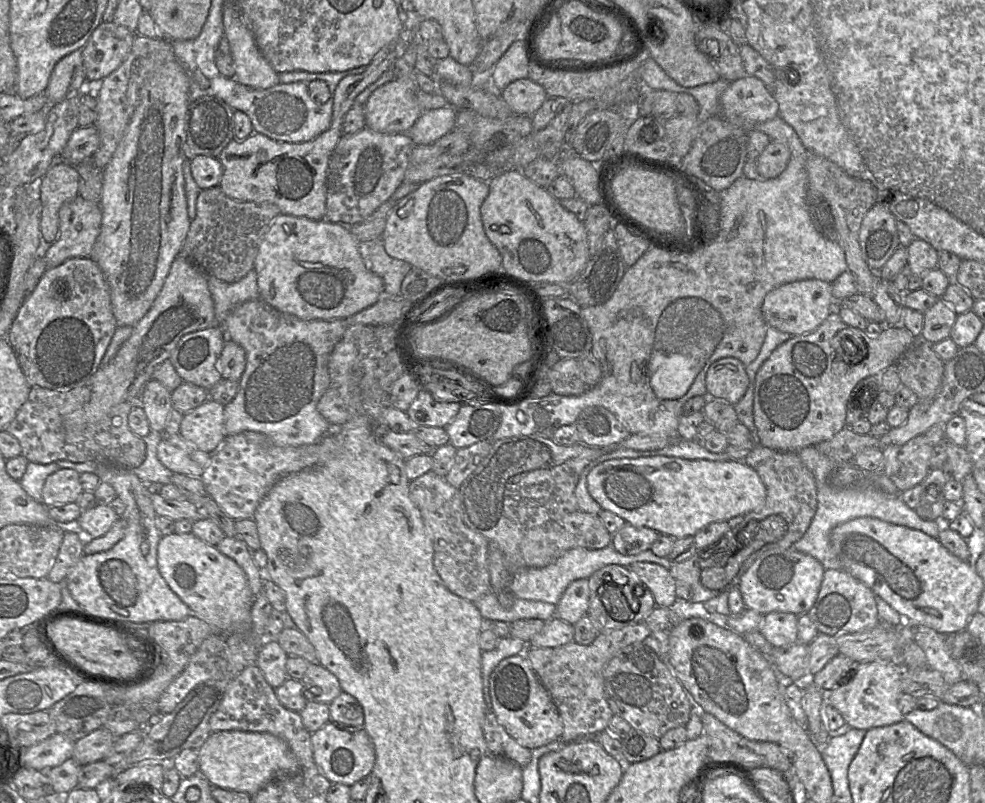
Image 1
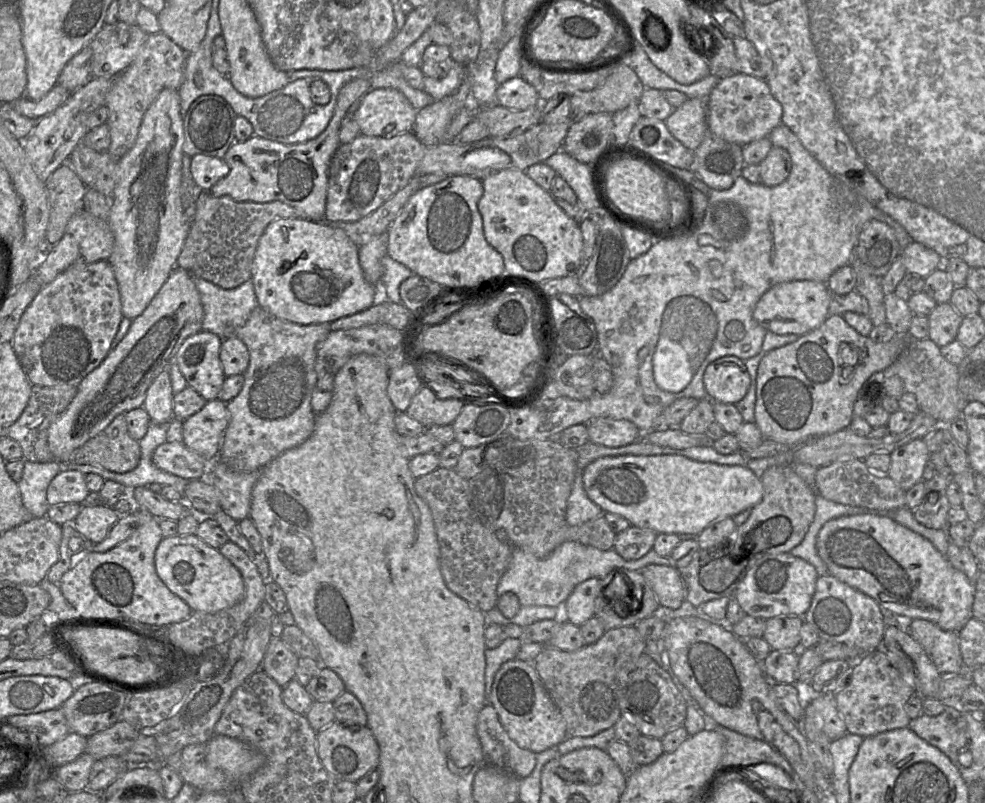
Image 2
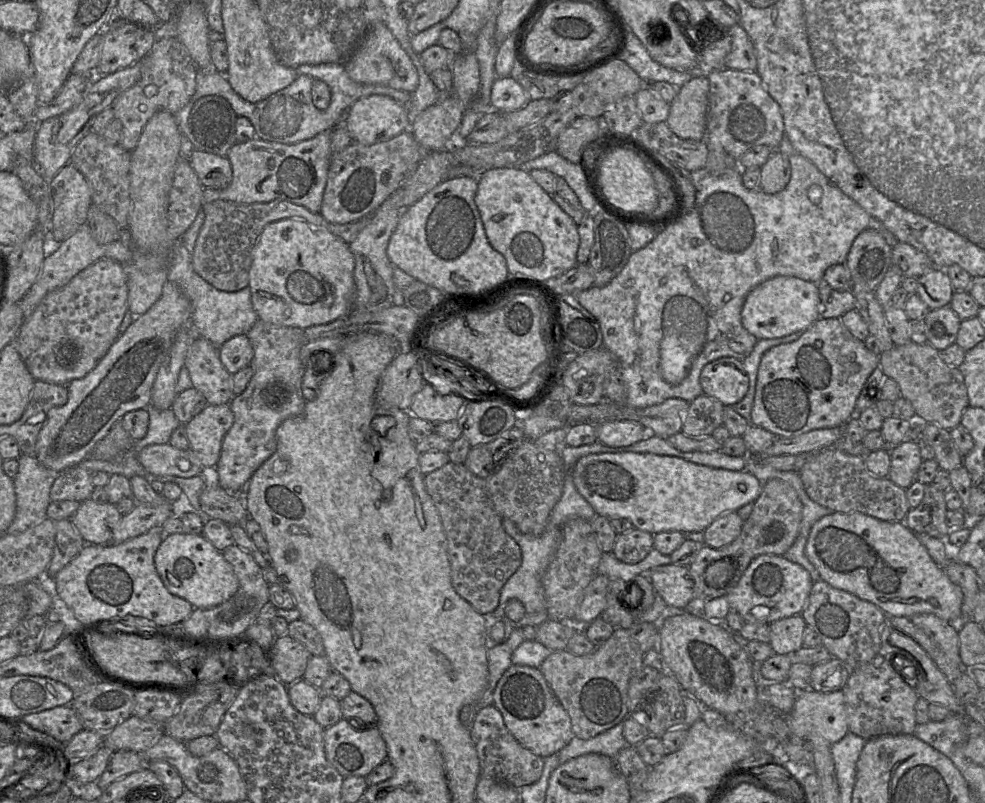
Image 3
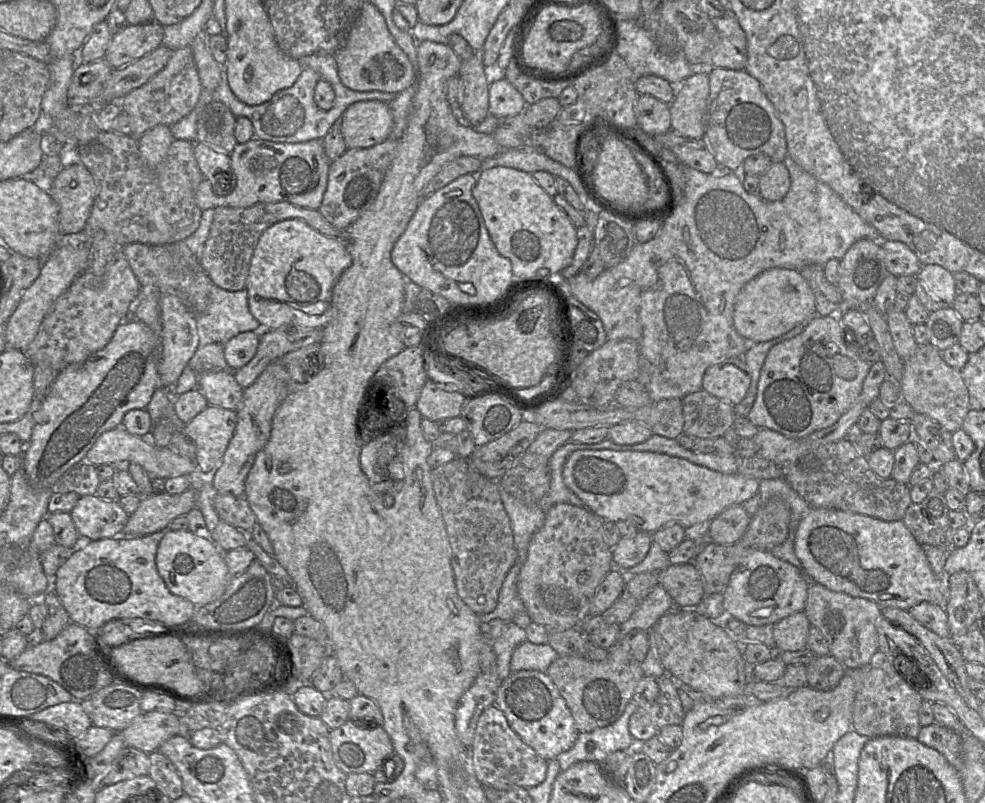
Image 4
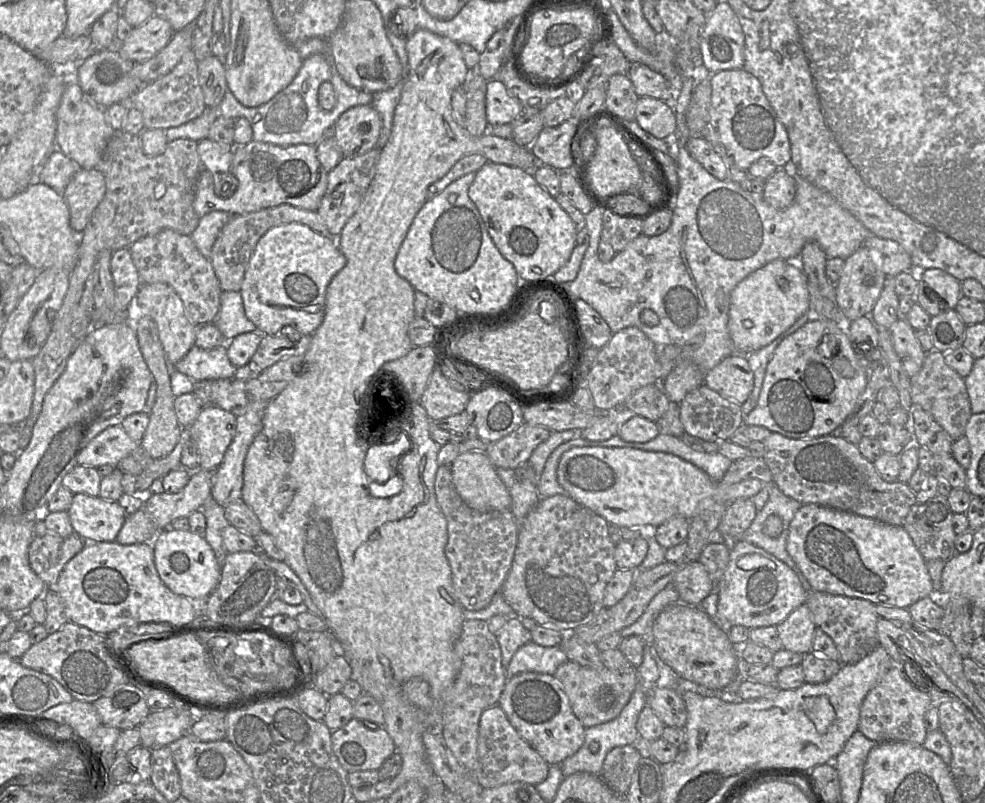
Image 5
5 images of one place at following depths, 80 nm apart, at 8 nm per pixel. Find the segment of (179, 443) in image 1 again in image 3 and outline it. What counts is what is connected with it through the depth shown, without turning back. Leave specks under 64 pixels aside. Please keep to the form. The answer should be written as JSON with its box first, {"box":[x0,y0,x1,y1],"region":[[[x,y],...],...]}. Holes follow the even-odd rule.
{"box":[137,443,203,478],"region":[[[169,443],[140,448],[137,457],[149,473],[158,477],[191,478],[199,475],[203,469],[203,465],[190,449],[177,449]]]}

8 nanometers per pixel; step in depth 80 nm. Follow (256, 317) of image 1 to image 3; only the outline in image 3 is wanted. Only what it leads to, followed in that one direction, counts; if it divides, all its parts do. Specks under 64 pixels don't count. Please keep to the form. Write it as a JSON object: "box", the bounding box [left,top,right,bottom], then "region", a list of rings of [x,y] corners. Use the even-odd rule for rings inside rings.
{"box":[216,319,307,493],"region":[[[258,319],[246,335],[254,350],[250,364],[253,375],[246,389],[234,396],[228,404],[234,414],[234,422],[223,438],[220,456],[216,464],[219,486],[233,493],[246,489],[253,473],[275,452],[278,426],[284,420],[300,415],[306,403],[302,393],[304,368],[300,360],[300,350],[307,342],[304,329],[274,325]]]}

